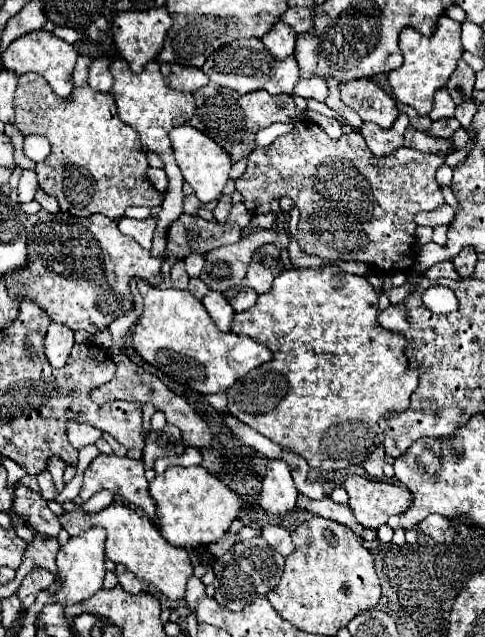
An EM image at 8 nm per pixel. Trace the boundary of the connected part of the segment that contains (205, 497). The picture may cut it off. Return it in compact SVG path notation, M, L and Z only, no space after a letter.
M169 466L149 482L149 492L157 504L157 526L163 538L181 548L197 548L221 540L243 504L241 496L225 480L201 466Z

